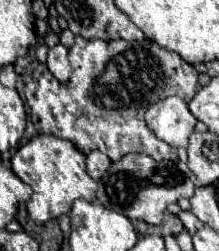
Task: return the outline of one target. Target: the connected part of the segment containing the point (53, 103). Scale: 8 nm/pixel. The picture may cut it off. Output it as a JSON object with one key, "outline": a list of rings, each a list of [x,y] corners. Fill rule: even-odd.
{"outline":[[[77,37],[75,45],[69,49],[69,61],[73,75],[67,83],[59,83],[47,71],[47,65],[41,63],[31,81],[25,85],[31,121],[39,133],[69,139],[79,145],[83,153],[99,149],[107,153],[111,161],[119,161],[127,153],[143,153],[157,161],[177,159],[177,149],[155,137],[155,133],[147,127],[145,111],[159,99],[155,93],[159,83],[165,83],[165,91],[169,93],[177,87],[177,95],[181,99],[193,99],[199,91],[197,71],[193,65],[151,39],[129,43],[123,39],[87,41]]]}

